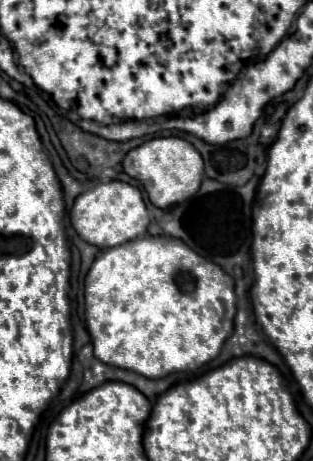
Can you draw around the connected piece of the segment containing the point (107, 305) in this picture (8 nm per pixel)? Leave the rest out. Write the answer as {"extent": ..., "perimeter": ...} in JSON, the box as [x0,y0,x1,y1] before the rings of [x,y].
{"extent":[85,236,237,378],"perimeter":[[[143,236],[137,240],[129,240],[125,244],[119,244],[115,248],[109,248],[95,258],[95,262],[91,264],[91,268],[85,276],[85,322],[87,322],[87,330],[93,338],[95,356],[105,364],[133,370],[145,378],[163,378],[169,372],[195,370],[195,368],[211,362],[219,354],[225,338],[231,336],[231,332],[233,332],[235,312],[237,312],[237,296],[235,296],[233,278],[229,278],[221,266],[213,264],[211,260],[205,260],[203,256],[197,256],[197,252],[193,252],[181,238],[173,238],[173,236]]]}

